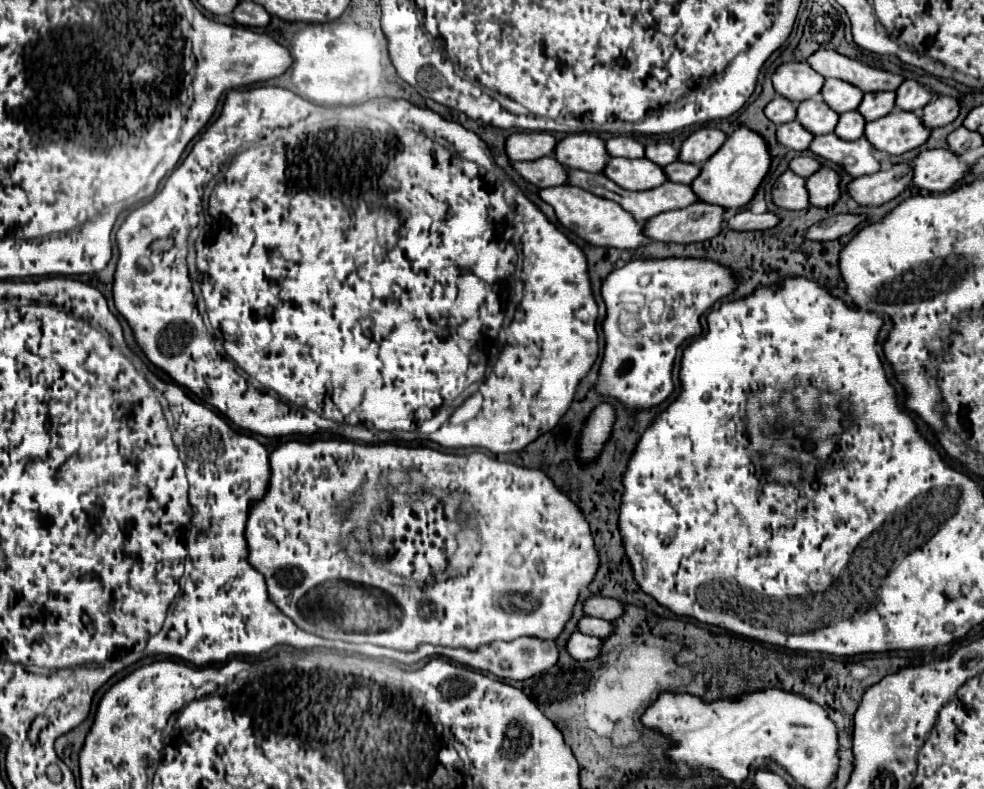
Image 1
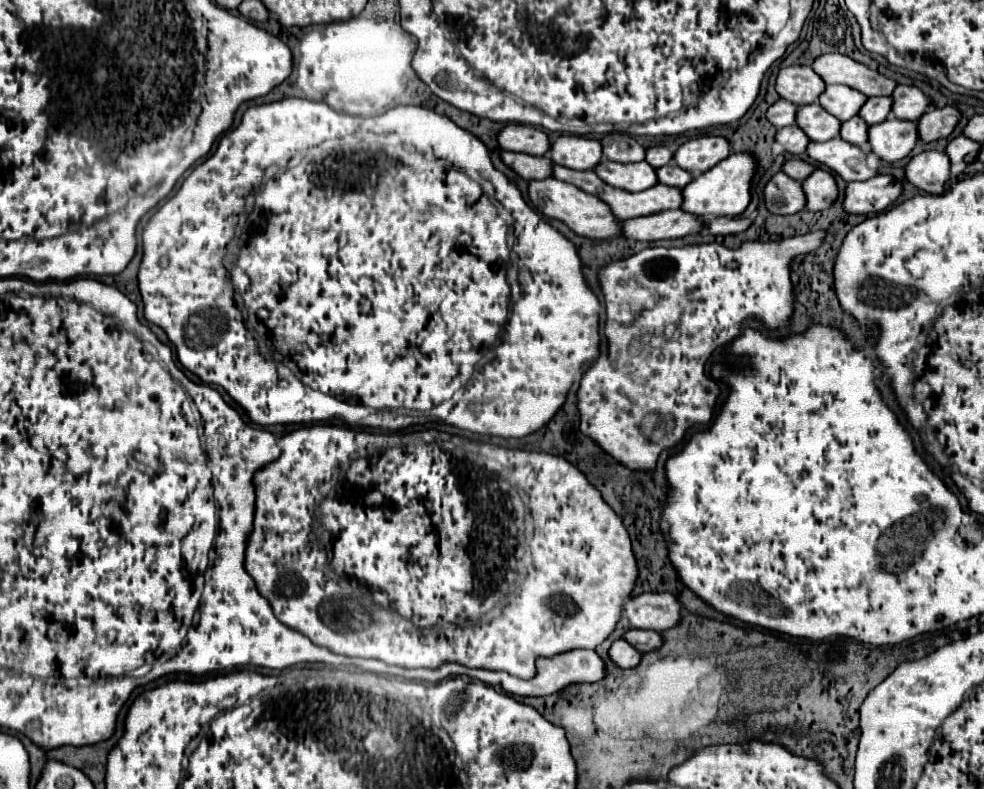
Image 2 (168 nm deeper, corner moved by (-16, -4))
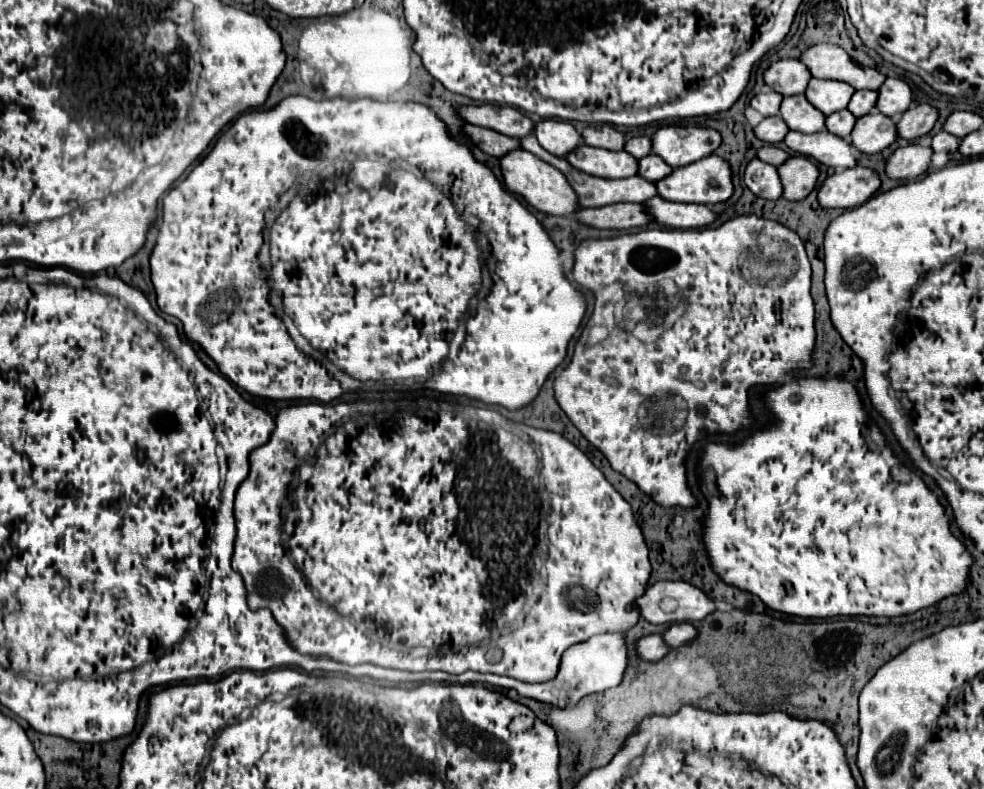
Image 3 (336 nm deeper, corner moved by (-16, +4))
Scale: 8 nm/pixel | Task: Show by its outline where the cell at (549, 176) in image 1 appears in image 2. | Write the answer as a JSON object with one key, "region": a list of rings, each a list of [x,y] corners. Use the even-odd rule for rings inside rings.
{"region":[[[500,150],[502,162],[520,174],[524,180],[540,180],[552,176],[552,160],[548,156],[530,156],[520,152],[506,152]]]}

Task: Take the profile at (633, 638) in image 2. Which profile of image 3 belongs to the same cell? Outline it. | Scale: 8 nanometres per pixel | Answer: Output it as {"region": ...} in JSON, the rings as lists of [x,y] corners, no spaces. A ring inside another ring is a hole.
{"region":[[[682,622],[682,624],[672,624],[666,628],[666,632],[662,634],[664,642],[670,646],[670,648],[676,648],[676,646],[682,646],[686,642],[690,642],[692,638],[696,636],[696,628],[688,622]]]}

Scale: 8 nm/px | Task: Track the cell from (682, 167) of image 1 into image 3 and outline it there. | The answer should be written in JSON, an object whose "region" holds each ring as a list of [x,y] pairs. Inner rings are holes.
{"region":[[[650,154],[650,156],[646,156],[646,158],[640,160],[638,174],[642,178],[650,180],[650,182],[656,182],[656,180],[668,176],[670,172],[672,172],[672,168],[664,160],[660,160],[660,156],[656,156],[656,154]]]}

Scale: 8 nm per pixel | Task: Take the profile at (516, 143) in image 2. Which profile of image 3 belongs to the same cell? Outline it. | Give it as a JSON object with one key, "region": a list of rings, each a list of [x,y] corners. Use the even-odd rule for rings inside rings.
{"region":[[[468,106],[460,108],[460,116],[470,124],[478,124],[482,128],[490,128],[512,138],[524,138],[532,134],[534,128],[534,122],[512,106]]]}

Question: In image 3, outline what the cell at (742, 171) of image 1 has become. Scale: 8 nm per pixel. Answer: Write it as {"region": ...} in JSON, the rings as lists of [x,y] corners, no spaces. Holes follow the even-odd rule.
{"region":[[[712,154],[704,160],[698,160],[696,164],[688,164],[682,168],[676,168],[670,176],[662,178],[660,182],[656,182],[658,186],[658,194],[664,200],[670,202],[694,202],[694,204],[718,204],[718,202],[726,202],[732,194],[734,194],[734,186],[732,186],[732,170],[730,170],[730,162]]]}

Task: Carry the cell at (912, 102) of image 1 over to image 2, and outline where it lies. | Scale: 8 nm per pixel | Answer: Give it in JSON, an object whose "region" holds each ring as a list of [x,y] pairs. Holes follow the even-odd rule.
{"region":[[[898,84],[894,88],[892,100],[894,100],[892,104],[894,116],[900,120],[910,120],[910,122],[916,122],[930,104],[930,100],[922,94],[920,88],[904,86],[904,84]]]}

